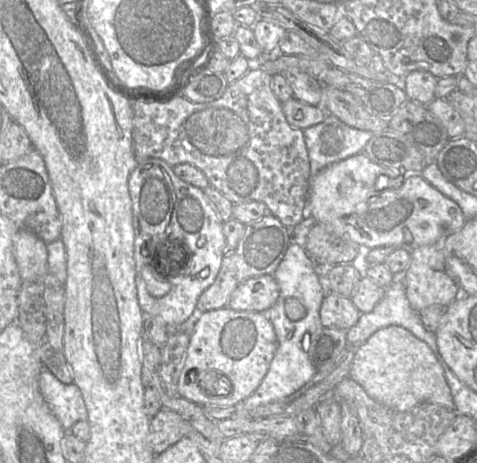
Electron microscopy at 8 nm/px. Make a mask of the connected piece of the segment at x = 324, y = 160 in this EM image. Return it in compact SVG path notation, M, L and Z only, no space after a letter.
M327 114L323 122L303 130L313 178L326 167L363 151L373 132L353 128Z

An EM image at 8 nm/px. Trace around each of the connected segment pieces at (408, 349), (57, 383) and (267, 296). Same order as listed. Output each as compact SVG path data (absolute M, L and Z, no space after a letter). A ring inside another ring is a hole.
M401 326L381 328L359 346L355 351L349 377L359 383L371 398L393 410L408 411L422 403L455 409L443 368L432 349Z
M43 366L39 387L44 399L66 431L78 421L86 421L88 412L79 387L62 383L46 366Z
M273 275L254 277L240 284L231 294L228 307L236 311L265 313L279 297L279 286Z

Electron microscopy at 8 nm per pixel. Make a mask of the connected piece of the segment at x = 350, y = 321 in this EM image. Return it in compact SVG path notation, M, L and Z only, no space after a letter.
M328 292L321 304L320 319L323 327L349 330L359 320L361 312L351 297Z

